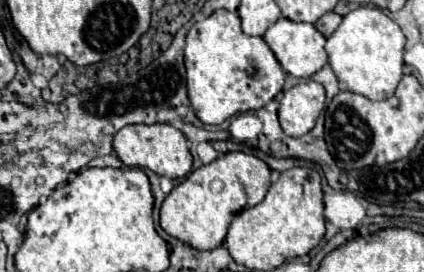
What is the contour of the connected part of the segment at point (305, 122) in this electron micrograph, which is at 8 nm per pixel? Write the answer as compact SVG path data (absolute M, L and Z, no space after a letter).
M308 80L302 84L296 84L294 88L284 92L284 98L280 100L278 118L282 124L282 130L288 136L304 136L314 128L314 122L318 114L324 108L324 86Z

